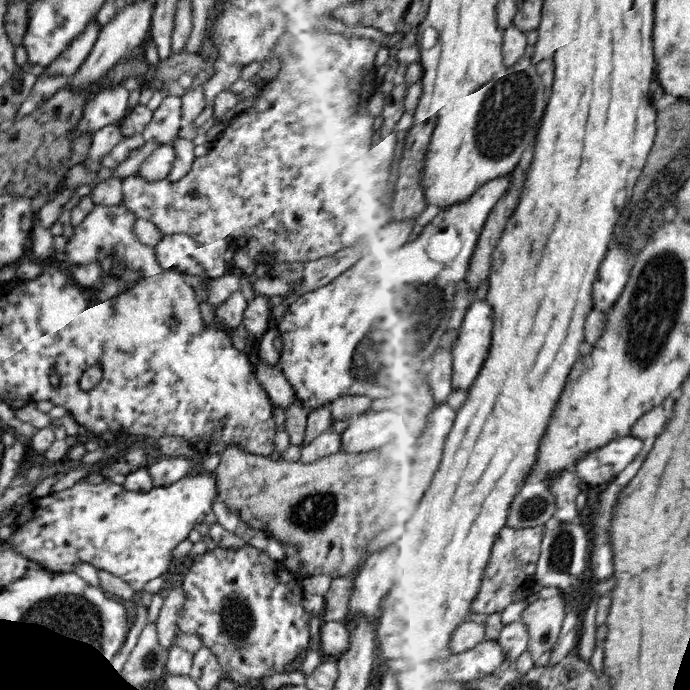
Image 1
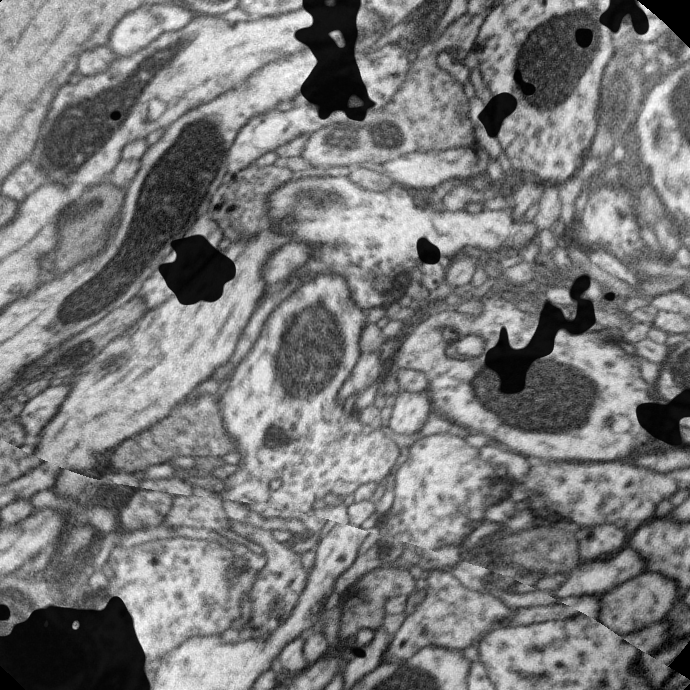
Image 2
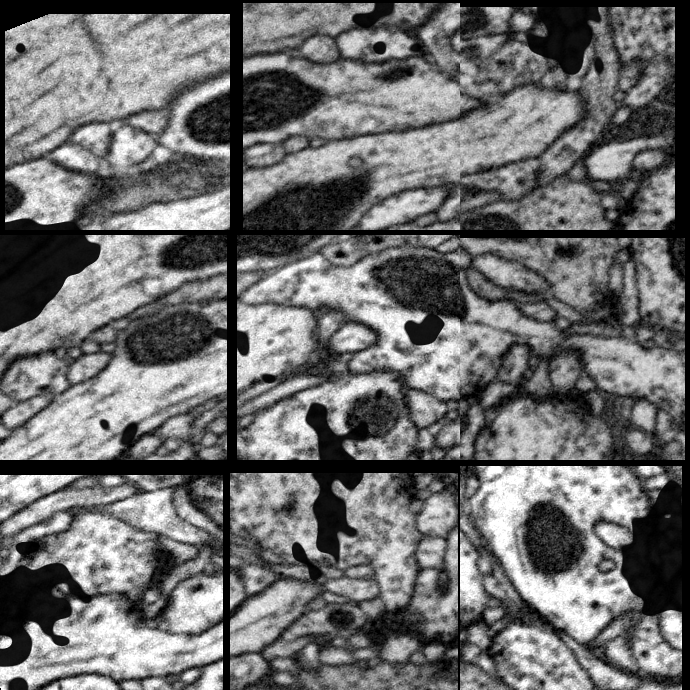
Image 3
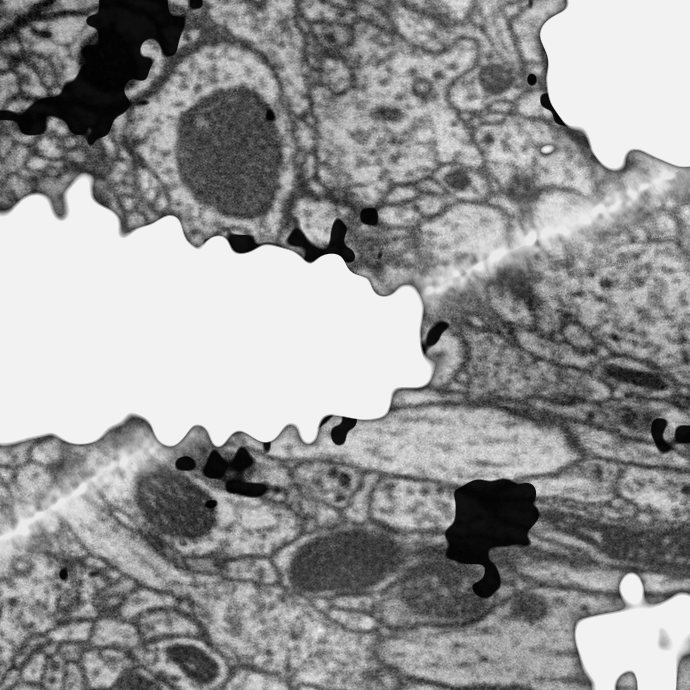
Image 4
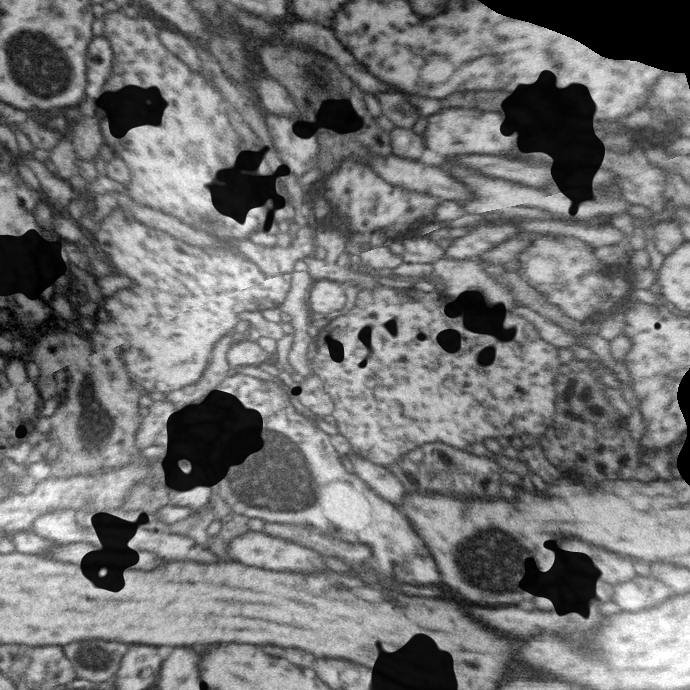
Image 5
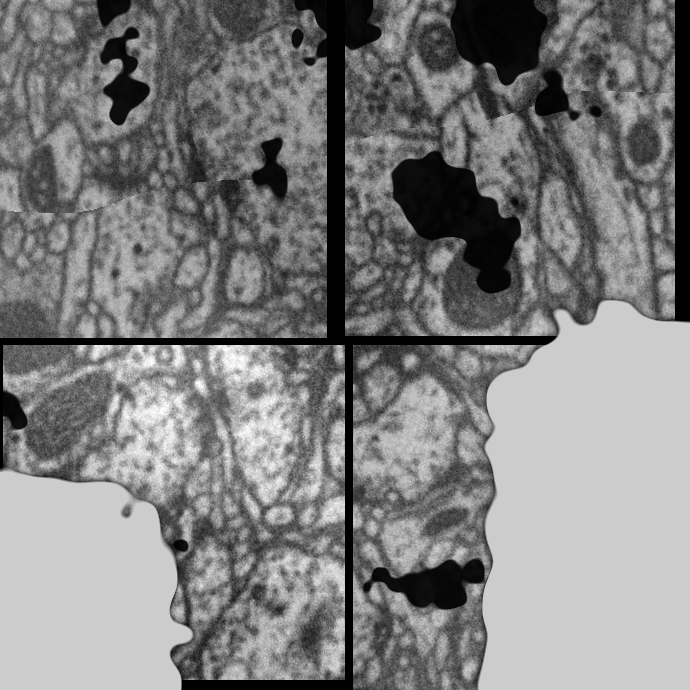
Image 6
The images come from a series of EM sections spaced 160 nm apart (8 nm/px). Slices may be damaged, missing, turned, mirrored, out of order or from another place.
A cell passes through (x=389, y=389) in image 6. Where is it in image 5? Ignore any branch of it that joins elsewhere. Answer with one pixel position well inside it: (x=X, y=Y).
(x=247, y=354)

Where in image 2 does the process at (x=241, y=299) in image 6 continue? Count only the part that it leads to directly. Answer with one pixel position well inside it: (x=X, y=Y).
(x=408, y=414)

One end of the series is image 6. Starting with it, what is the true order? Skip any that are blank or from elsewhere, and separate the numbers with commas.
6, 5, 1, 3, 2, 4

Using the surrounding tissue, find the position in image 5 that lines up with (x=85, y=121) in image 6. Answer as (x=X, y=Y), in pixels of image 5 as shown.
(x=540, y=212)

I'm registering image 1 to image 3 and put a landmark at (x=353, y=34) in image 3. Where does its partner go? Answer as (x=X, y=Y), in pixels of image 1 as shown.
(x=638, y=455)

